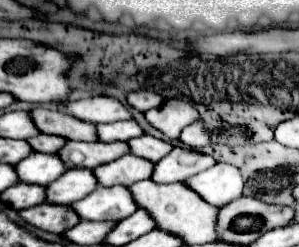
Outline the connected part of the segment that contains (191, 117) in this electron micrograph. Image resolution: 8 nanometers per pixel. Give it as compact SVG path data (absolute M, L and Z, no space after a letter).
M168 99L160 107L150 109L144 113L146 121L164 133L166 139L176 139L180 131L186 125L192 125L198 121L198 113L192 107L192 103L184 103L180 99Z

